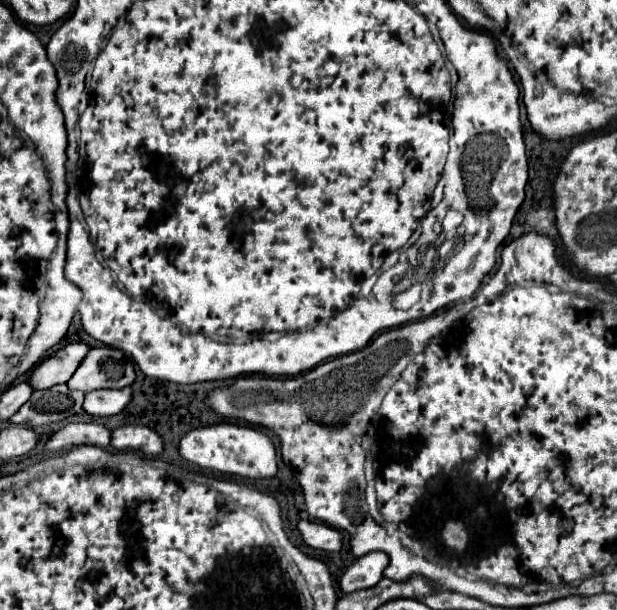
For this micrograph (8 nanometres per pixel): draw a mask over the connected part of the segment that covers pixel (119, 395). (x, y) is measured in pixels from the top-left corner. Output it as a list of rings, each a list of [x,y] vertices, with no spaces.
[[[132,388],[124,390],[94,390],[86,394],[84,410],[92,416],[114,416],[120,414],[132,400]]]

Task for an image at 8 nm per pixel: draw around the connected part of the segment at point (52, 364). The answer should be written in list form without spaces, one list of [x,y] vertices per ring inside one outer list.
[[[72,342],[60,348],[56,354],[52,354],[48,360],[44,360],[40,366],[36,366],[34,374],[30,376],[30,384],[40,388],[52,388],[56,384],[64,384],[70,380],[70,376],[76,372],[84,356],[88,354],[90,346],[84,342]]]

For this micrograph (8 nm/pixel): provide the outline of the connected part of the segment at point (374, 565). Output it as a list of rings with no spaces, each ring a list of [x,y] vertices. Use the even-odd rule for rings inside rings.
[[[368,552],[358,558],[340,578],[342,592],[358,592],[364,588],[376,586],[384,578],[388,566],[388,556],[384,552]]]

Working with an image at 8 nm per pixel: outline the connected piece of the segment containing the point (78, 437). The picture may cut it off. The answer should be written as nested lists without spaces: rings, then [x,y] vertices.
[[[78,422],[78,424],[68,424],[66,428],[58,430],[48,442],[46,450],[48,452],[58,452],[64,448],[80,446],[80,444],[94,444],[108,448],[110,446],[110,430],[102,424],[96,422]]]

